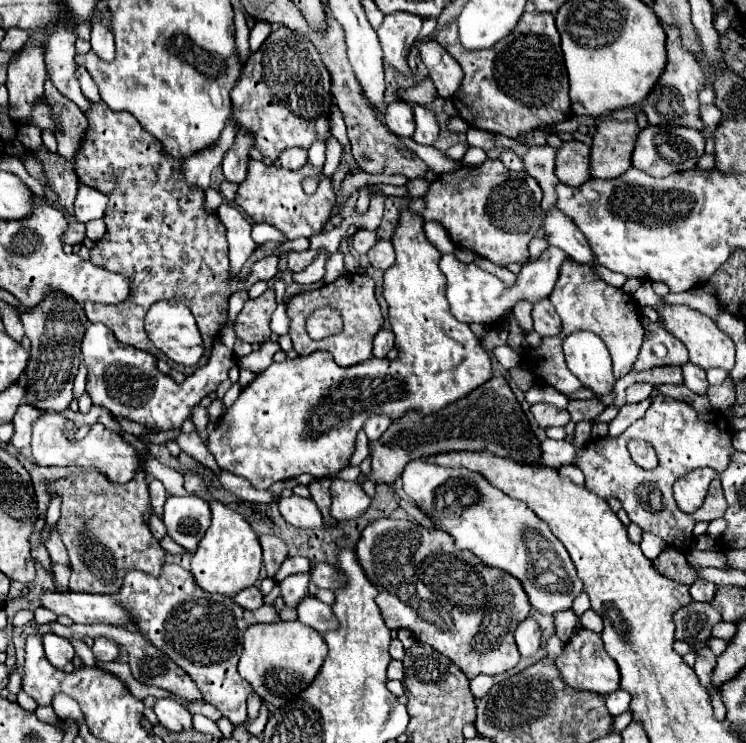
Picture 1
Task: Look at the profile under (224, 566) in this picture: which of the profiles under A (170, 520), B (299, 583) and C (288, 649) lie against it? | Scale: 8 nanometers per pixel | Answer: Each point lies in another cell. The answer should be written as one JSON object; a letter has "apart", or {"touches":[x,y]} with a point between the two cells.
{"A":{"touches":[207,528]},"B":"apart","C":"apart"}

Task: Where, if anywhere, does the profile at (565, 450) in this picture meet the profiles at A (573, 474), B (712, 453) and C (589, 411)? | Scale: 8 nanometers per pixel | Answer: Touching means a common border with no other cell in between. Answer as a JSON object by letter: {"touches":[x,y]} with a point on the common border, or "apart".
{"A":{"touches":[565,465]},"B":{"touches":[575,456]},"C":"apart"}

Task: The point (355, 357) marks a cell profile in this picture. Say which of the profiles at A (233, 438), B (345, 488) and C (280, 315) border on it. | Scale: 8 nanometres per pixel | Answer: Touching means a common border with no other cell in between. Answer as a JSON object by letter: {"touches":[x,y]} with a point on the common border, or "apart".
{"A":{"touches":[333,358]},"B":"apart","C":{"touches":[288,316]}}

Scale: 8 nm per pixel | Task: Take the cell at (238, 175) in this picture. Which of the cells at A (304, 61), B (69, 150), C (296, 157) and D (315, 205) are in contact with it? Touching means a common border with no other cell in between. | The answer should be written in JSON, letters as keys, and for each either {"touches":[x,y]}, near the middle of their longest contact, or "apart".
{"A":{"touches":[249,133]},"B":"apart","C":"apart","D":{"touches":[246,171]}}

